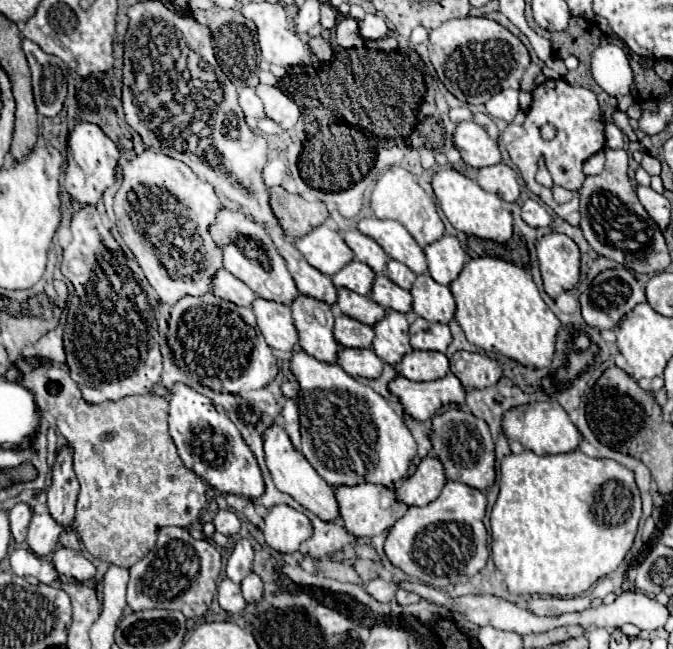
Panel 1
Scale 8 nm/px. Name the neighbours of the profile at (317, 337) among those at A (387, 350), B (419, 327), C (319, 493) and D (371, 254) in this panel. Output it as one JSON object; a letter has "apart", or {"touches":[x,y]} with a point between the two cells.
{"A":"apart","B":"apart","C":"apart","D":"apart"}

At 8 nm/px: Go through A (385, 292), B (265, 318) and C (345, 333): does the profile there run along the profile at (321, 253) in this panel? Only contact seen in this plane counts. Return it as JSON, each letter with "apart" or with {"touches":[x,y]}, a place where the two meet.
{"A":"apart","B":"apart","C":"apart"}

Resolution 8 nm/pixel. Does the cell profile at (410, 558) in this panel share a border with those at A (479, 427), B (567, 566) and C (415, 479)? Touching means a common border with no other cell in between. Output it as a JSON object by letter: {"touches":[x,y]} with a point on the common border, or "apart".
{"A":{"touches":[467,485]},"B":{"touches":[488,546]},"C":{"touches":[432,500]}}

